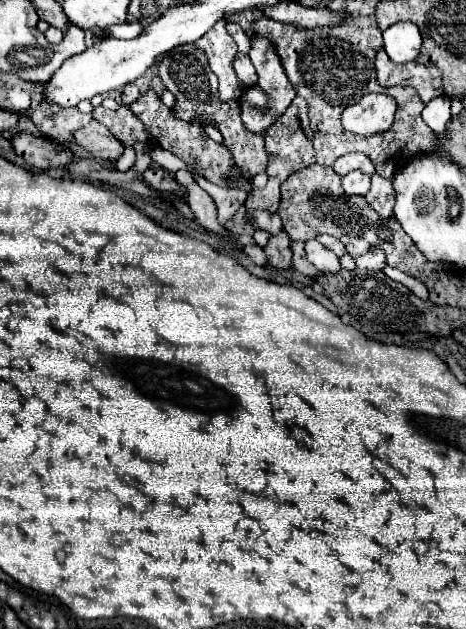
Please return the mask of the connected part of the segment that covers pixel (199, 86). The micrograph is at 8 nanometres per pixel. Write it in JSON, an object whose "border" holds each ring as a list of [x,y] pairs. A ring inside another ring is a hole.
{"border":[[[195,44],[175,48],[169,54],[163,56],[159,64],[159,78],[163,86],[175,96],[175,106],[171,108],[173,116],[179,120],[187,122],[199,122],[201,126],[213,124],[221,134],[223,134],[223,144],[229,148],[233,154],[235,164],[239,166],[243,178],[251,180],[255,174],[263,172],[267,166],[267,152],[265,152],[265,142],[263,142],[263,132],[251,132],[243,122],[241,122],[241,106],[239,102],[221,102],[217,98],[217,76],[213,74],[209,60],[205,58],[205,52],[197,48]]]}

